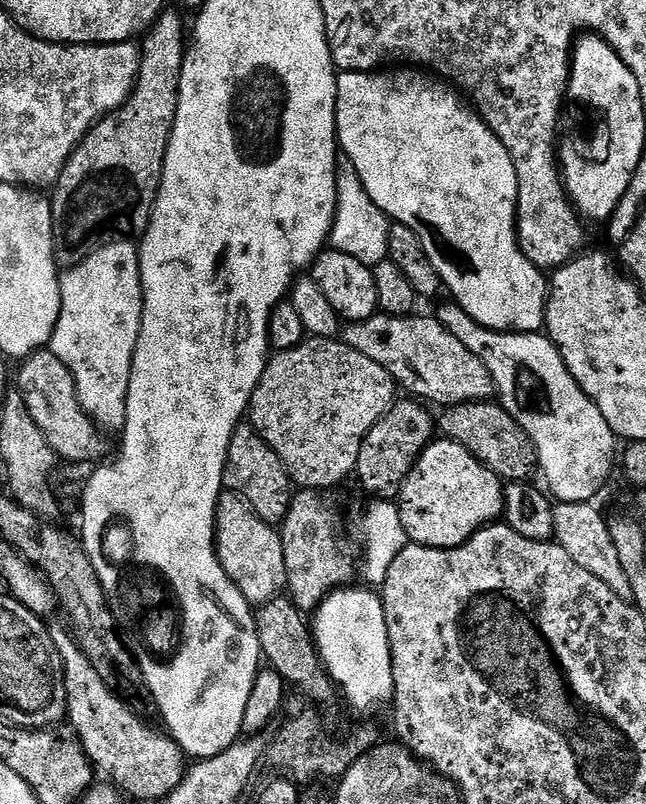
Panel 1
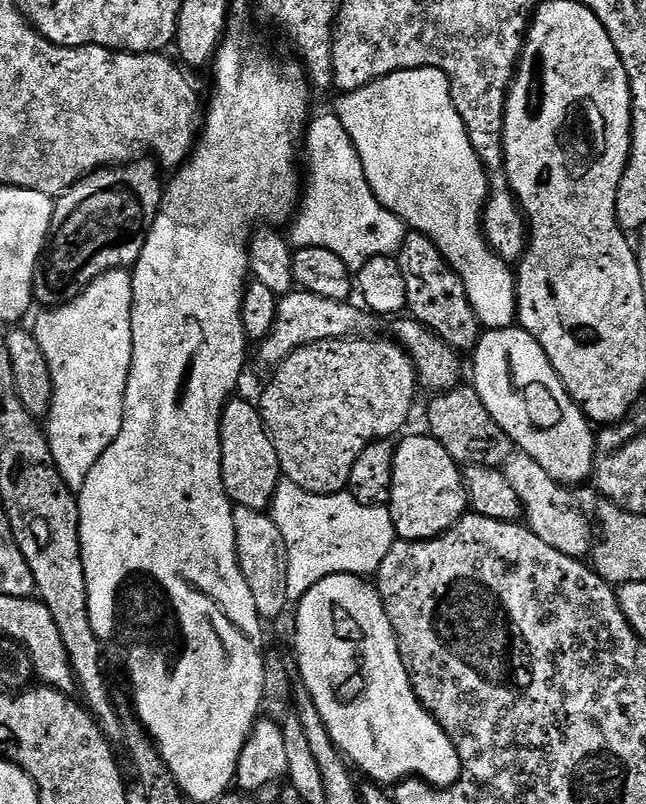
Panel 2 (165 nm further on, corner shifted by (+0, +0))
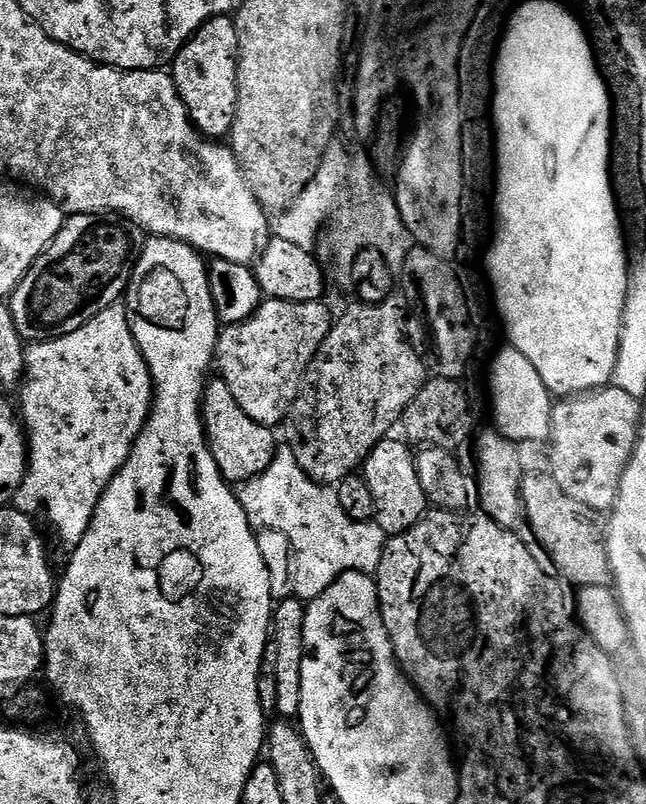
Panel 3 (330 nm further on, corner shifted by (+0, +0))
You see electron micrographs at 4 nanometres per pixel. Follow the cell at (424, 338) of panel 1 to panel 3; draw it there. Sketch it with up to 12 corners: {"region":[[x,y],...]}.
{"region":[[265,299],[216,337],[233,402],[275,429],[330,334],[324,302]]}

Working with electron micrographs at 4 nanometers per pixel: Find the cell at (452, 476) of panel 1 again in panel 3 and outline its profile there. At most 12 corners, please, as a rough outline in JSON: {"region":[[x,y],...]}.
{"region":[[385,438],[364,459],[374,522],[391,538],[430,505],[416,457]]}

